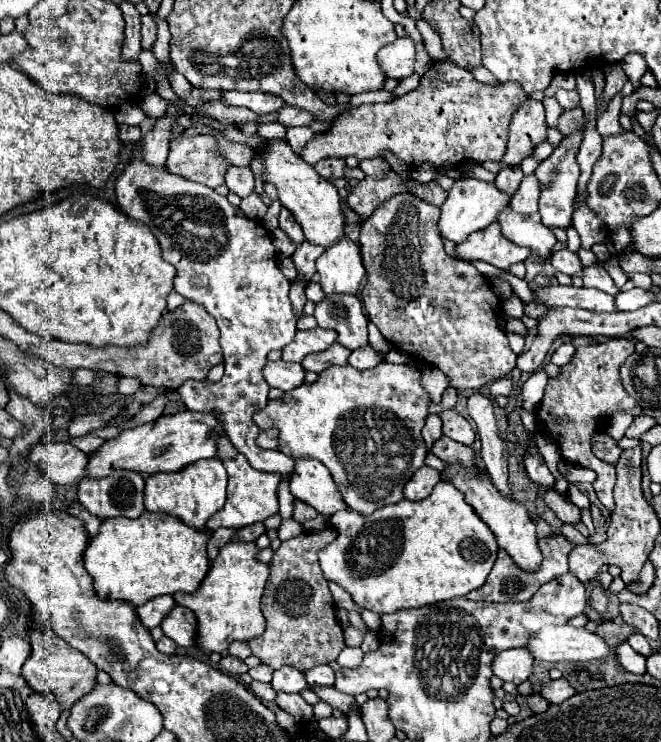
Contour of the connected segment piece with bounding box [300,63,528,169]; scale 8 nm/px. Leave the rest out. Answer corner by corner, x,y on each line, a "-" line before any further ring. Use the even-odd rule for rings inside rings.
434,63
424,75
418,85
418,89
396,97
390,103
376,103
376,105
360,105
344,111
338,115
332,123
332,127
326,133
316,135
312,141
306,143
302,151
302,159
306,159
308,165
316,165
322,159
328,157
356,157
358,161
382,157
384,151
392,151
402,163
406,163
410,169
420,167
422,163
430,163
432,167
460,167
462,161
500,161
506,153
506,141
508,141
508,125
512,111
520,107
526,101
526,93
520,89
518,83
504,83
504,85
486,85
476,81
466,69
456,67
452,63

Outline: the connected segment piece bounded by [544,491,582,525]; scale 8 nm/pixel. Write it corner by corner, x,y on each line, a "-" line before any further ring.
550,491
550,493
546,493
544,499
546,499
546,503
550,505
550,509
558,515
558,519
560,519
562,523
578,525
578,523
582,521
582,513
580,513
580,509
578,509
574,503
566,503
564,497
562,497
560,493

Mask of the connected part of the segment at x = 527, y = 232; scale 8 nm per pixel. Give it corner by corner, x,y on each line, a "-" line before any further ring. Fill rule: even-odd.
504,209
498,217
498,223
502,225
502,233
506,239
510,239
514,245
524,245
530,249
532,257
548,259
552,253
552,247
556,245
556,235
542,225
540,215
518,215
510,209

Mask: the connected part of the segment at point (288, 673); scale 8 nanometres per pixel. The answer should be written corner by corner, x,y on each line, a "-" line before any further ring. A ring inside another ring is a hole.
284,665
284,669
274,671
274,679
270,681
270,685
276,691
286,691
286,693
300,693
308,687
308,683
304,681
304,673
300,673
292,665

